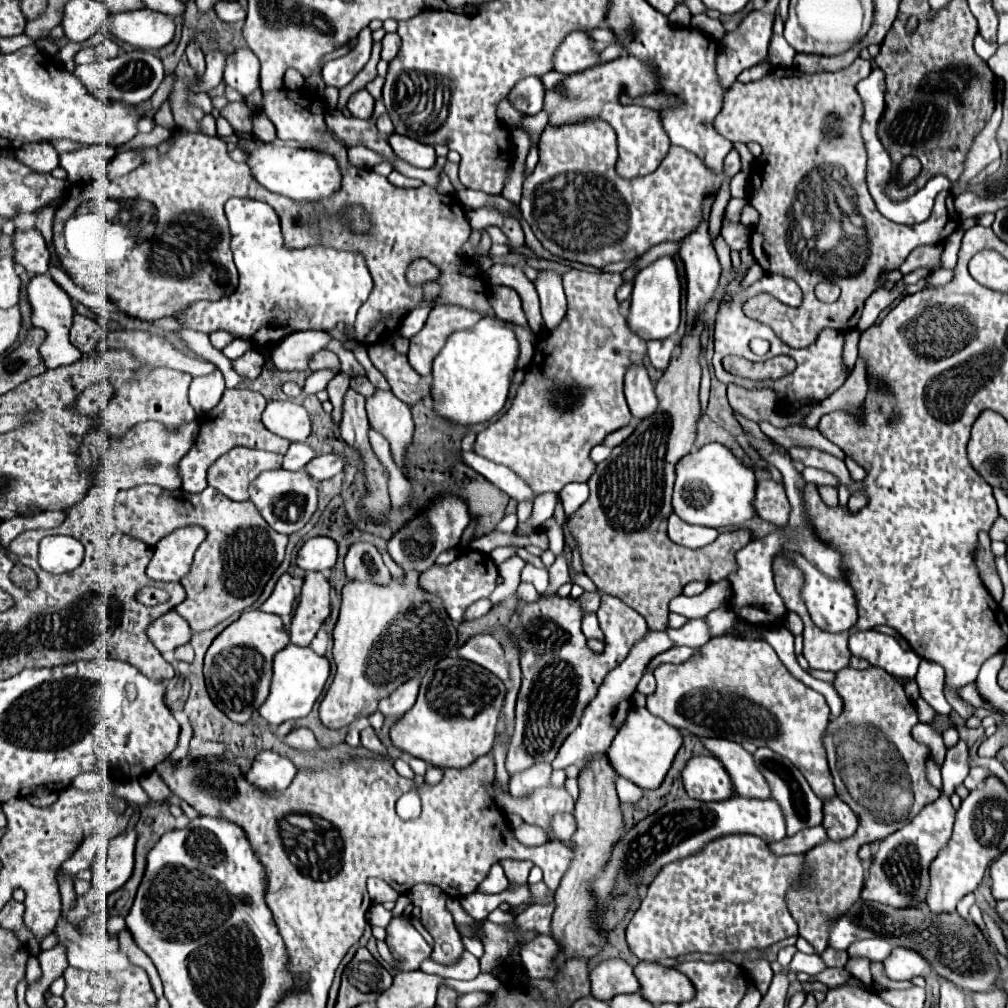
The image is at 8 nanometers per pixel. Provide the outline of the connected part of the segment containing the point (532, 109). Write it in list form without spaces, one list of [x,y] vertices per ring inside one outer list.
[[[529,76],[525,80],[521,80],[521,84],[517,84],[517,88],[513,88],[513,92],[509,94],[509,102],[523,114],[533,116],[537,112],[543,110],[543,102],[545,102],[545,86],[541,82],[541,78],[537,76]]]

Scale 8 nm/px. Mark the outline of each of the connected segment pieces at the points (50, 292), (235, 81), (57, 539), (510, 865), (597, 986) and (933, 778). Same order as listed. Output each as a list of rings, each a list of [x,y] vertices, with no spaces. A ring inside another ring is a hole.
[[[35,274],[27,286],[29,304],[33,308],[33,326],[43,328],[47,332],[47,340],[41,346],[41,356],[49,368],[57,368],[63,364],[71,364],[81,358],[81,352],[69,342],[69,328],[73,324],[75,308],[69,294],[49,276],[49,274]]]
[[[239,48],[227,60],[223,82],[233,90],[237,90],[239,94],[251,96],[255,90],[261,88],[259,70],[261,64],[257,56],[249,48]]]
[[[45,536],[39,544],[39,564],[47,572],[63,574],[83,562],[85,550],[73,536]]]
[[[501,860],[499,862],[509,878],[509,882],[517,882],[517,884],[525,884],[529,870],[533,868],[531,862],[521,862],[521,860]]]
[[[607,958],[591,970],[591,994],[599,1000],[611,1000],[617,994],[639,992],[641,984],[633,966],[621,958]]]
[[[933,756],[927,760],[927,780],[929,780],[935,788],[941,788],[941,766],[935,762]]]

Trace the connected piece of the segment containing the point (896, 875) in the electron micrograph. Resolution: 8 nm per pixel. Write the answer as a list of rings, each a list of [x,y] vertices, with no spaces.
[[[947,796],[925,806],[907,826],[893,832],[875,848],[861,888],[861,898],[883,902],[891,908],[919,908],[929,894],[929,868],[937,854],[949,844],[955,810]]]

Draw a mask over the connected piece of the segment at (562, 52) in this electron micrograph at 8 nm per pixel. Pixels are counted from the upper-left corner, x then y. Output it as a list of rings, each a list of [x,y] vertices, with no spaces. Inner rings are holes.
[[[571,32],[563,38],[553,54],[553,70],[561,74],[583,72],[599,62],[599,54],[591,50],[589,38],[583,32]]]

